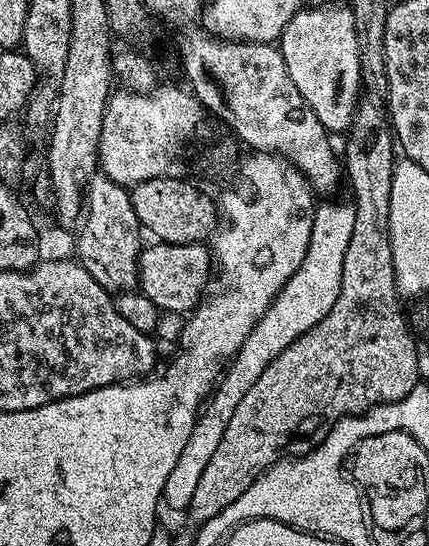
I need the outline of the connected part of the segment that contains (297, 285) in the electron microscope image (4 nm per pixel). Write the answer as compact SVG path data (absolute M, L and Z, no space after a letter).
M323 200L316 205L313 232L309 232L309 248L305 252L305 260L301 260L301 268L293 272L291 279L281 288L281 292L277 292L269 308L257 320L253 332L245 336L245 344L241 344L234 358L230 359L205 409L193 424L193 432L189 432L189 440L186 441L181 456L177 456L173 472L169 472L165 480L162 501L169 509L186 511L217 444L221 444L221 436L225 436L225 428L233 417L233 408L241 404L241 396L245 396L245 392L253 388L257 376L261 376L267 365L289 344L293 344L301 335L309 332L309 328L325 320L333 304L337 304L337 296L341 292L341 264L345 264L345 251L353 233L355 204L351 200L331 201L335 200Z

